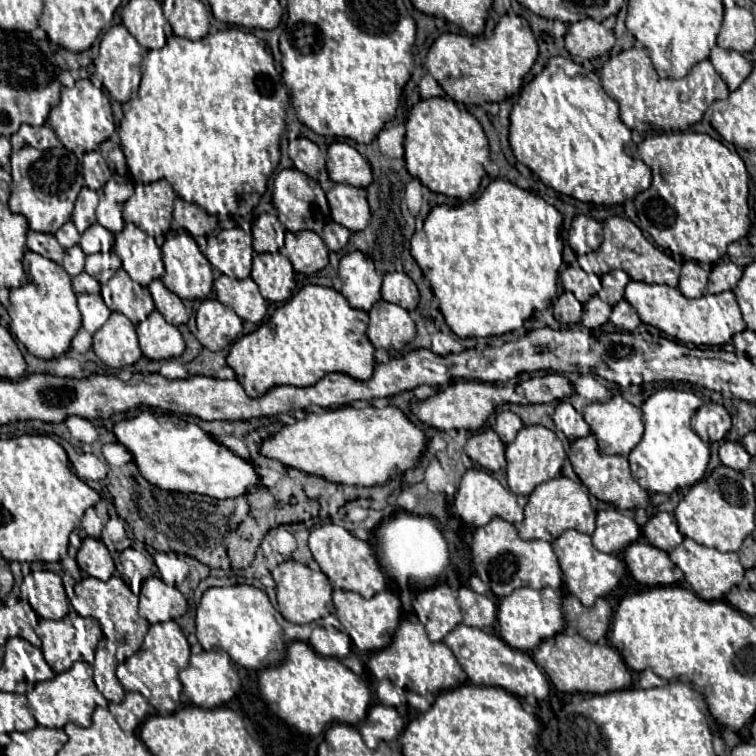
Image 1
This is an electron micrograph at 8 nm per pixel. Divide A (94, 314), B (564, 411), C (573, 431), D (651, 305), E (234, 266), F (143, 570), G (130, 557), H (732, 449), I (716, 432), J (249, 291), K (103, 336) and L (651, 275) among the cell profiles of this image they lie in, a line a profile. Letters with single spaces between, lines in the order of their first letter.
A
B C
D
E
F G
H
I
J
K
L

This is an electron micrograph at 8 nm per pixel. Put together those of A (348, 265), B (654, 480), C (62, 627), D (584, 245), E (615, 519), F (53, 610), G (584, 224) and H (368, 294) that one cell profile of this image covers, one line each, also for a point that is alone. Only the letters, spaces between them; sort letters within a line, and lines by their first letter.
A H
B
C
D G
E
F

